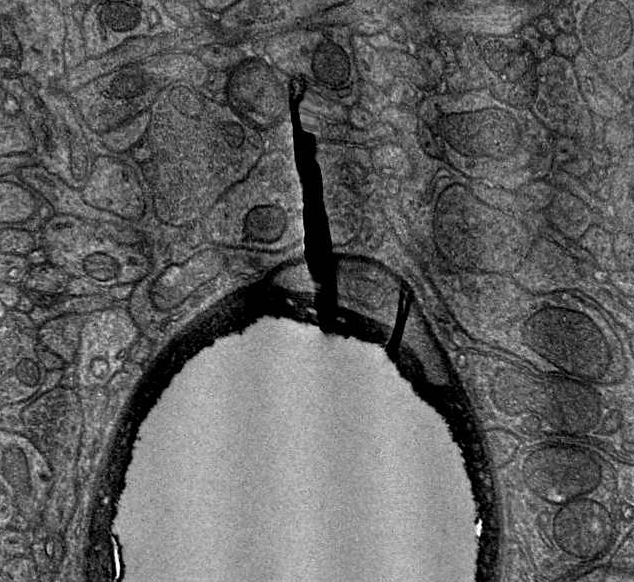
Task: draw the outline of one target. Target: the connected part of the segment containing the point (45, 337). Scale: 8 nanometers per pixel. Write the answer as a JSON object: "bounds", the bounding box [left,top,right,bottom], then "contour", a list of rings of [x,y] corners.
{"bounds":[38,313,83,364],"contour":[[[71,313],[46,321],[38,328],[38,340],[65,364],[75,362],[83,317]]]}

